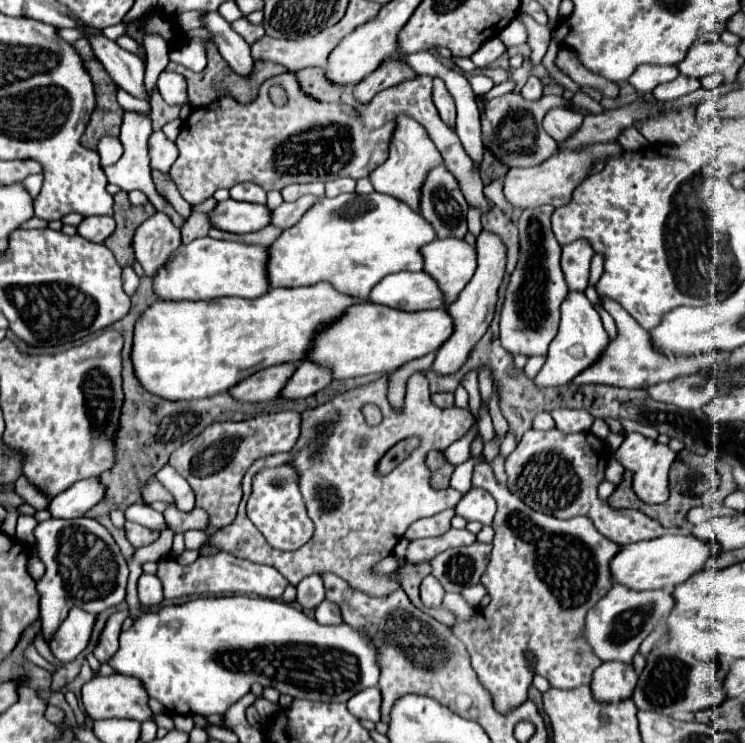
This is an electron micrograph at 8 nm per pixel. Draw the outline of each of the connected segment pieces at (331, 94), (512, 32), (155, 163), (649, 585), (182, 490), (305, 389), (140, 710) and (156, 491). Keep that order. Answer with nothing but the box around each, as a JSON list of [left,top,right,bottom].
[[295,67,343,101],[501,17,527,47],[149,131,179,171],[611,535,721,591],[155,463,195,513],[281,361,333,399],[81,673,153,721],[143,477,173,505]]

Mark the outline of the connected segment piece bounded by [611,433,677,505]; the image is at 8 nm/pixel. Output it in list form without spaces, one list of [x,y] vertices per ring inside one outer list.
[[[629,433],[629,435],[625,435],[623,445],[611,457],[617,459],[625,469],[633,471],[633,491],[641,501],[653,503],[653,505],[667,501],[667,497],[669,497],[667,473],[669,473],[671,463],[677,457],[677,453],[673,453],[667,445],[661,445],[653,439],[647,439],[647,437],[639,435],[639,433]]]

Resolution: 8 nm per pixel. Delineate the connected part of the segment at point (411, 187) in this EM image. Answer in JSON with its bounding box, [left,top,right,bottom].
[369,115,443,209]

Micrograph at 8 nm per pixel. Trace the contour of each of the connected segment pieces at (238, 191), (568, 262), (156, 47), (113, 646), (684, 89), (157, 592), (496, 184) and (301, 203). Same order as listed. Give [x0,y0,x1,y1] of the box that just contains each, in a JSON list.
[[231,183,267,203],[561,241,593,291],[143,35,169,95],[93,611,129,663],[653,75,701,101],[139,575,163,607],[485,179,513,215],[273,195,317,229]]

